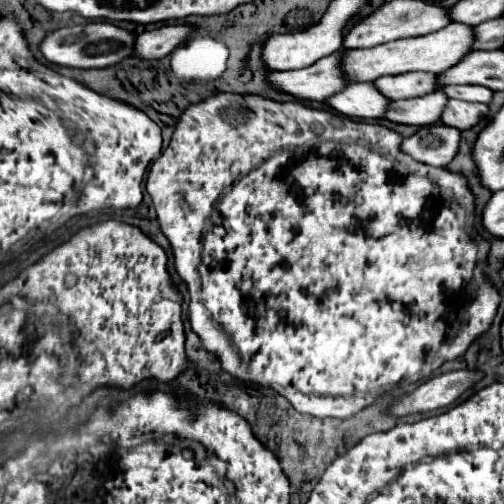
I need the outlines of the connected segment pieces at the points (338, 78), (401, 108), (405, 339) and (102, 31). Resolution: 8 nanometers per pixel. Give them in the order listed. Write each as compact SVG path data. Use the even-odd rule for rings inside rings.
M341 51L323 57L305 69L269 73L265 79L275 91L281 91L305 103L325 101L327 97L335 95L335 91L341 91L347 85L341 73Z
M439 89L423 97L391 101L383 117L399 125L415 125L415 127L435 125L439 121L439 111L443 111L445 103L447 97L443 97L443 91Z
M217 93L183 111L173 131L169 147L151 165L147 177L147 191L153 199L161 231L165 233L165 237L173 247L177 273L189 287L191 329L201 337L203 347L221 359L223 369L227 373L231 373L237 379L247 379L253 383L273 387L279 395L287 397L299 413L307 413L313 417L339 417L339 419L355 415L363 407L371 405L375 399L371 399L369 393L361 393L361 395L351 395L351 393L385 391L385 389L401 387L403 383L417 383L419 379L429 377L429 373L437 371L447 359L459 357L471 345L471 341L481 331L485 331L487 325L491 325L493 315L497 313L499 295L484 272L490 244L481 235L475 235L473 226L476 207L473 207L473 195L467 189L467 179L463 175L451 175L445 169L427 167L415 163L413 159L407 159L407 155L399 151L401 141L403 137L385 125L374 125L364 120L351 121L348 117L335 115L331 110L309 109L305 107L305 103L295 103L295 101L275 103L259 95L243 97L233 93ZM289 147L301 147L303 159L299 165L297 163L293 165L295 169L281 169L281 153ZM467 295L469 295L467 307L463 311L457 311L459 305L457 299L461 297L465 299Z
M89 23L89 25L63 27L63 29L49 33L41 41L39 51L43 53L43 57L49 63L55 63L61 67L71 67L71 69L73 67L75 69L109 67L109 65L115 65L133 55L133 35L111 23Z

